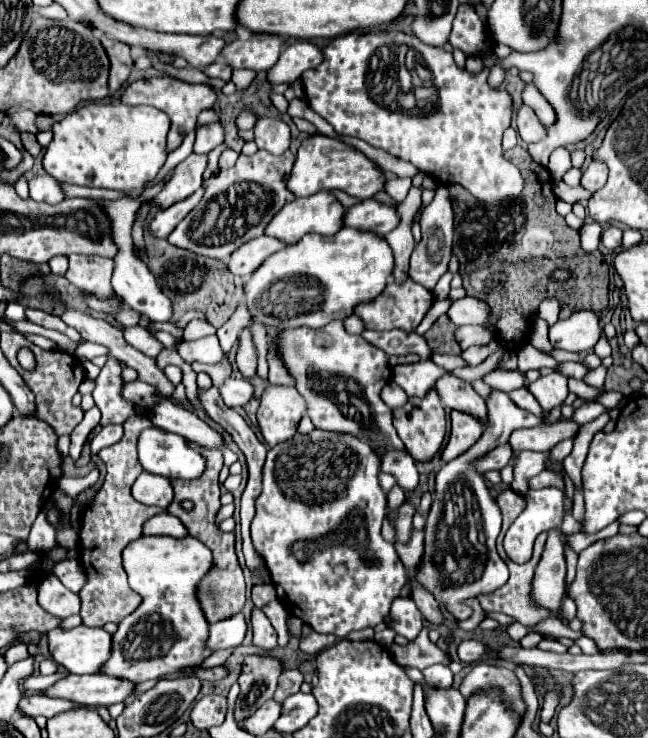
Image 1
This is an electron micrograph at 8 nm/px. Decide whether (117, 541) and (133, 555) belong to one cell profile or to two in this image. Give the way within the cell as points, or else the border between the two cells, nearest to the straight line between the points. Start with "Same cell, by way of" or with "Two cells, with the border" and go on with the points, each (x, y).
Two cells, with the border (136, 610), (141, 604), (142, 596), (135, 590), (132, 590), (128, 584), (128, 575), (124, 570), (122, 554), (130, 542), (141, 538), (143, 535)

